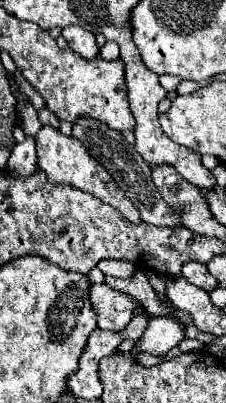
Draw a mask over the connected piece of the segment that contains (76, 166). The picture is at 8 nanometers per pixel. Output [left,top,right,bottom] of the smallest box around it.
[36,126,142,224]

